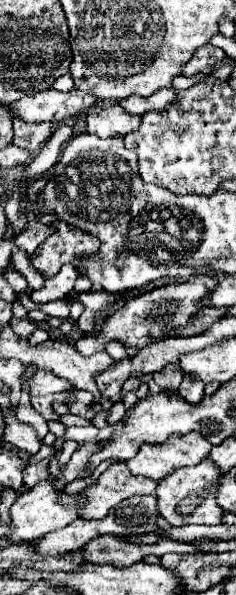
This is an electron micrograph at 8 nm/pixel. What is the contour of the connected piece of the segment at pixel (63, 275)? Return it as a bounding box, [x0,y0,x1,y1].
[30,265,78,303]

